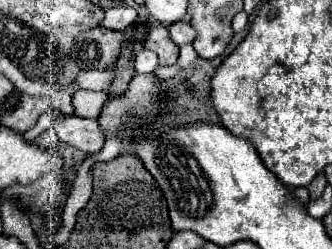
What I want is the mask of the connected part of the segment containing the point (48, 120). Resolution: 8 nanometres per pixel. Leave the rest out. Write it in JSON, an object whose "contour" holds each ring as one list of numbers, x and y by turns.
{"contour":[[58,110,49,111,48,113,44,113,44,115,40,116,36,125,30,130,24,133,24,138,27,141,31,141,38,137,41,133,51,128,52,123,61,115,61,112]]}

